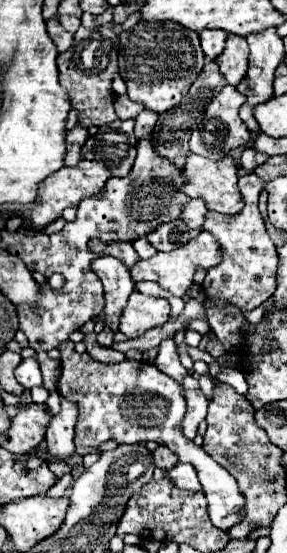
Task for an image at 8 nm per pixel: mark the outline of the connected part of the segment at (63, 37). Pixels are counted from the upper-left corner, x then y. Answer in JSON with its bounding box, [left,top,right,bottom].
[47,18,73,52]

